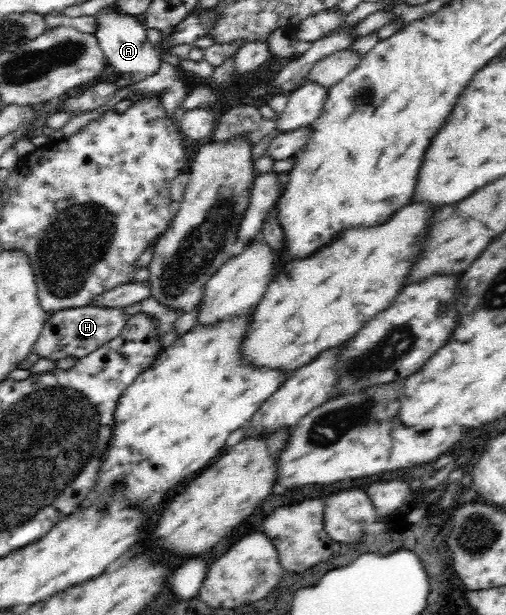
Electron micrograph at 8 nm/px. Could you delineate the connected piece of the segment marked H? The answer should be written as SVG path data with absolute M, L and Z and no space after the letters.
M93 305L56 311L51 313L49 321L45 323L37 343L33 345L32 353L52 361L67 356L75 356L79 359L117 337L125 327L127 320L124 307Z

